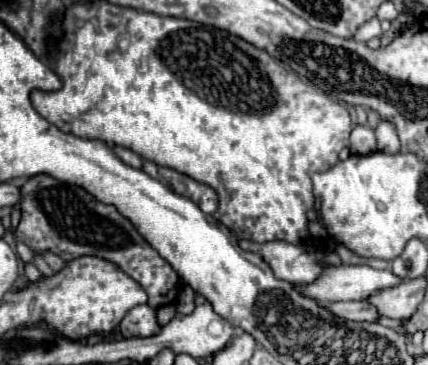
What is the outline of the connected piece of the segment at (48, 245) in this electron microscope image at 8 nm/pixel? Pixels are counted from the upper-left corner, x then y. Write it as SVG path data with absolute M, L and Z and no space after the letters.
M46 174L34 176L22 184L22 218L16 228L16 238L32 252L54 252L70 262L82 256L96 256L116 264L122 272L134 278L148 294L148 304L160 308L174 304L180 290L180 276L174 268L138 234L128 218L114 206L98 202L84 188L58 182Z

